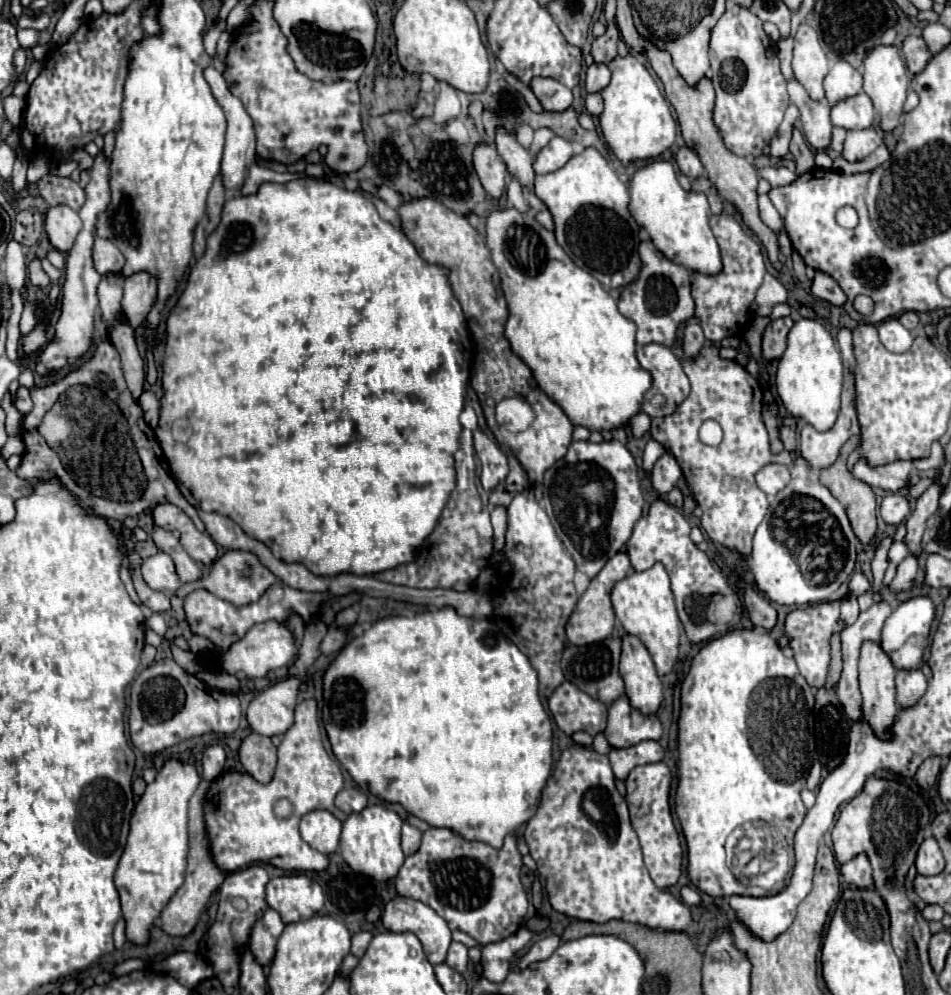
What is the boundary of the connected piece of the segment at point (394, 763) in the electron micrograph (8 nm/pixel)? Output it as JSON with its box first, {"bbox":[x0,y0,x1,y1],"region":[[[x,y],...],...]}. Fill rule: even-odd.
{"bbox":[323,608,553,848],"region":[[[441,608],[437,612],[421,612],[413,618],[405,618],[405,616],[389,616],[389,618],[383,618],[379,622],[375,622],[361,638],[353,638],[341,652],[339,656],[331,662],[329,670],[325,672],[323,676],[323,700],[325,700],[325,712],[323,712],[323,724],[325,724],[325,730],[327,730],[327,736],[329,736],[329,742],[331,742],[331,748],[333,748],[333,754],[335,758],[341,762],[341,766],[349,772],[349,776],[359,784],[359,786],[367,786],[367,790],[375,796],[379,796],[381,800],[385,802],[391,802],[391,804],[401,804],[409,814],[425,820],[429,826],[433,828],[449,828],[449,830],[455,830],[457,834],[461,834],[465,840],[479,840],[479,842],[487,842],[491,844],[493,848],[501,848],[503,846],[503,840],[505,836],[509,834],[515,834],[531,816],[533,812],[537,812],[537,804],[541,800],[541,790],[545,788],[549,776],[551,776],[551,768],[553,768],[553,730],[551,730],[551,720],[539,700],[539,694],[537,694],[537,672],[533,670],[533,666],[529,664],[529,658],[513,644],[509,642],[505,636],[501,636],[497,632],[497,628],[489,622],[489,620],[475,620],[475,618],[463,618],[459,616],[453,608]]]}

